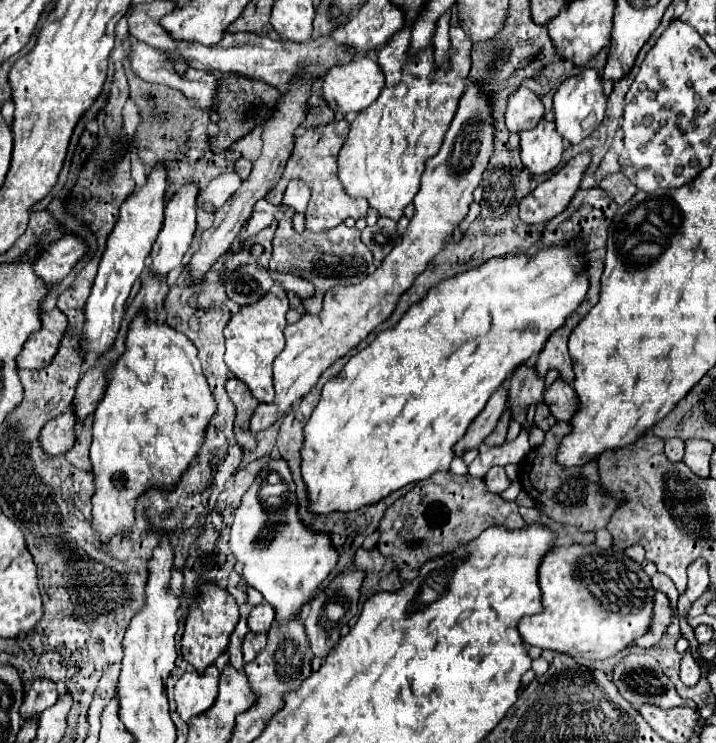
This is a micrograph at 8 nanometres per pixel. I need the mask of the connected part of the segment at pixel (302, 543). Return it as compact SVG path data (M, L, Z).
M280 457L258 473L256 481L242 497L228 545L238 561L242 579L258 589L264 601L274 607L278 623L300 617L302 607L314 599L318 587L338 563L338 551L330 545L330 535L314 531L300 519L296 485L286 461Z

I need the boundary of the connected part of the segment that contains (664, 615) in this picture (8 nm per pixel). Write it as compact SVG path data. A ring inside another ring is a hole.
M656 593L654 595L654 619L652 619L652 625L650 625L650 631L644 635L644 637L640 637L638 639L638 647L652 647L654 643L658 643L662 637L664 637L664 633L666 633L666 629L668 629L668 625L670 625L670 621L672 621L672 607L670 607L670 599L668 599L668 595L666 593Z

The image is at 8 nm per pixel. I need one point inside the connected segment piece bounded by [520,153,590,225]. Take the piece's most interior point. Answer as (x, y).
(548, 199)

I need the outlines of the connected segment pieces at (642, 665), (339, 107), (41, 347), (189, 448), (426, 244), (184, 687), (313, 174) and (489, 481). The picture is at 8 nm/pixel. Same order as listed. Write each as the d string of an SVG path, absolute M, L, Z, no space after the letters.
M638 653L638 655L628 655L624 657L612 671L612 681L616 683L618 691L622 693L622 697L626 701L630 701L632 705L644 705L644 703L650 703L650 705L658 705L662 709L672 709L672 707L680 707L686 703L687 706L692 709L697 709L698 706L692 700L684 701L680 699L680 695L676 693L676 687L670 683L670 679L662 673L658 661L652 657L652 655L646 655L646 653Z
M358 57L348 65L330 69L324 77L324 99L334 111L362 111L384 89L384 73L372 57Z
M60 309L42 311L42 329L36 331L18 355L18 369L42 369L50 365L68 327L68 317Z
M144 315L134 317L134 325L130 325L130 333L126 339L126 353L120 357L120 361L114 365L114 369L108 373L110 381L108 381L108 389L104 399L100 401L98 409L94 411L94 441L90 447L90 461L92 461L92 473L94 473L94 485L96 491L92 495L92 527L94 531L100 533L100 543L102 547L110 545L110 537L118 535L118 533L128 533L128 529L132 529L134 521L136 521L136 501L148 491L148 489L160 489L160 491L174 491L178 481L182 479L182 475L186 473L186 469L190 467L190 463L194 461L194 457L198 457L198 447L202 447L204 441L204 433L206 433L206 425L210 425L212 417L214 417L214 397L210 393L208 381L202 373L200 361L196 357L196 347L192 345L192 341L182 335L176 333L172 327L168 327L166 323L146 323Z
M468 85L460 103L456 117L444 137L444 143L428 163L422 175L420 191L414 197L416 213L410 219L408 229L402 235L398 247L388 253L380 267L364 277L358 285L336 285L324 295L324 309L318 315L306 313L298 323L286 325L284 337L286 347L274 361L274 389L276 399L272 405L260 403L252 415L250 429L254 433L274 425L292 403L302 399L320 379L320 375L350 349L354 349L362 339L368 337L382 321L390 317L396 307L398 297L414 283L434 255L444 247L444 239L454 231L454 227L466 217L472 203L472 193L482 181L482 173L494 155L494 117L490 93L478 89L478 85Z
M210 665L204 673L194 673L188 669L174 687L176 707L182 721L190 721L196 715L206 713L218 695L218 669Z
M334 121L330 125L324 125L320 129L306 129L302 133L298 133L294 137L294 149L292 155L288 159L288 165L276 185L276 189L272 189L264 199L272 205L280 205L282 203L282 193L286 191L286 185L290 181L294 181L294 177L298 177L300 181L306 181L306 185L310 185L312 197L308 203L308 209L304 213L306 221L304 227L310 233L322 233L328 231L336 225L340 225L346 217L354 217L354 219L364 219L368 213L368 205L364 199L350 199L338 179L338 153L348 137L350 131L350 123L342 121Z
M492 467L488 473L486 473L486 485L488 485L488 489L492 491L492 493L502 493L504 489L508 489L510 487L510 479L508 479L508 475L506 475L506 471L504 471L504 467Z

